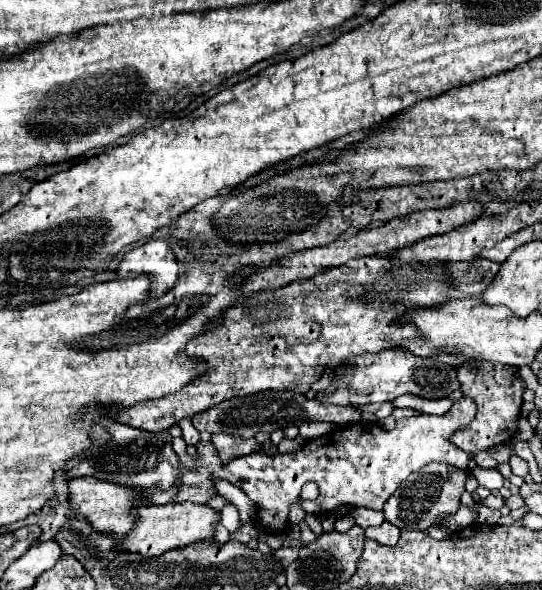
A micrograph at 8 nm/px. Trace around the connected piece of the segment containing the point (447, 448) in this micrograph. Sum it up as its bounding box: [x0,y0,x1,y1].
[173,396,475,534]

